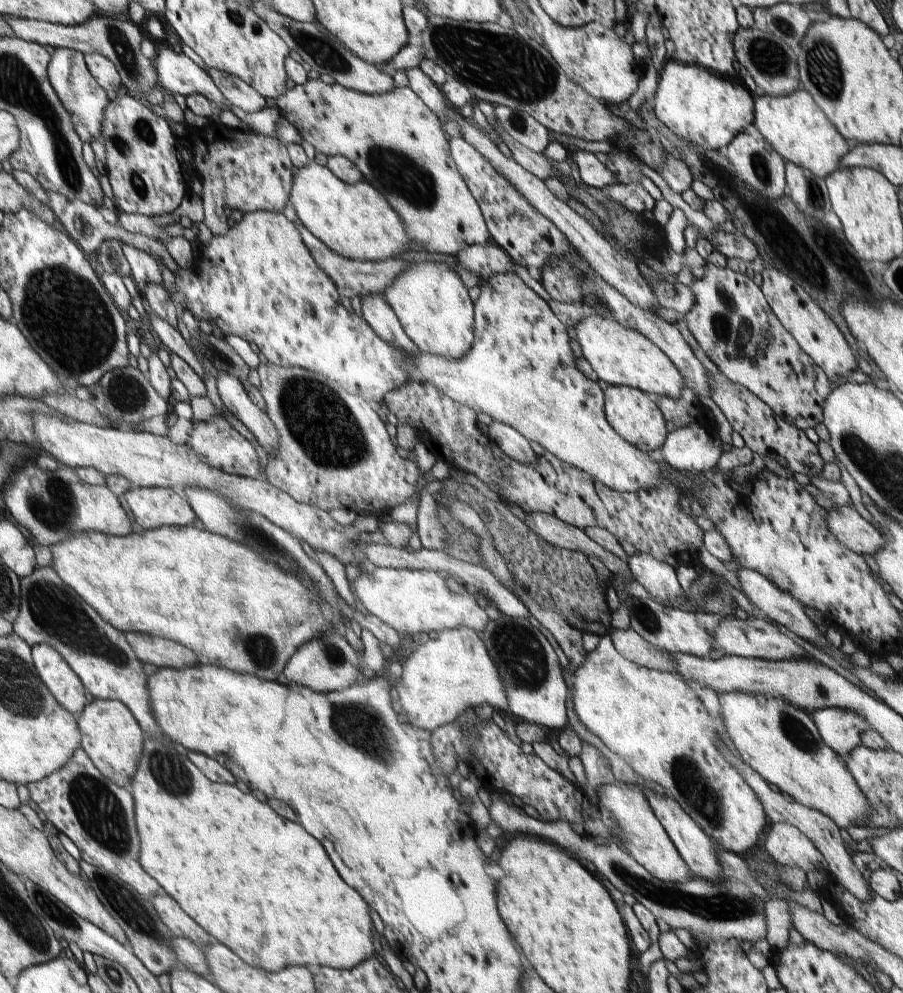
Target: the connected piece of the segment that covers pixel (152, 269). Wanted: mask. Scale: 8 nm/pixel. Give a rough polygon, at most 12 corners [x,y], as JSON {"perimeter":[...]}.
{"perimeter":[[121,244],[129,276],[141,296],[161,284],[159,266],[147,252]]}

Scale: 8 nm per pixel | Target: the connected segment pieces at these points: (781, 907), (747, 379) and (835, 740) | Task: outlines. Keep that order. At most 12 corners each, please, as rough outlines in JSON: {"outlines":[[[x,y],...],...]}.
{"outlines":[[[763,900],[765,940],[783,950],[793,926],[789,904]],[[709,264],[685,324],[721,374],[799,430],[831,382],[761,288]],[[851,710],[811,714],[823,742],[843,758],[869,730]]]}

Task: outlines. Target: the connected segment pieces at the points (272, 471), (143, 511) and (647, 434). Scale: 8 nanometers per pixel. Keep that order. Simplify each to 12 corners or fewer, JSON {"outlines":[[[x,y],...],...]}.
{"outlines":[[[259,364],[265,480],[381,518],[419,476],[365,400]],[[131,488],[121,502],[145,532],[191,526],[189,502],[171,488]],[[607,386],[609,426],[641,452],[661,448],[665,418],[639,388]]]}

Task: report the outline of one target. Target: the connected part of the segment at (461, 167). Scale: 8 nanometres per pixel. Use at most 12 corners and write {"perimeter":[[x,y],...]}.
{"perimeter":[[449,138],[489,242],[515,266],[573,250],[469,142]]}

